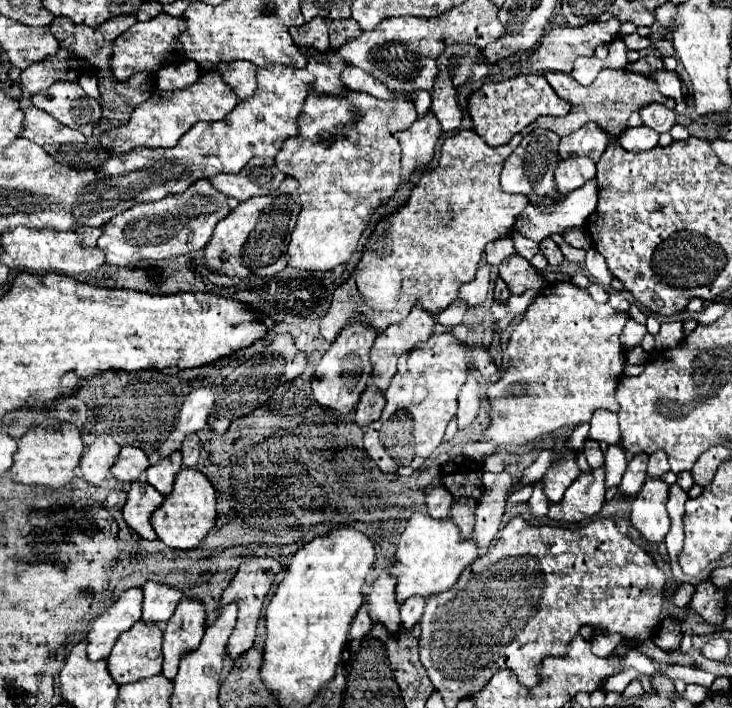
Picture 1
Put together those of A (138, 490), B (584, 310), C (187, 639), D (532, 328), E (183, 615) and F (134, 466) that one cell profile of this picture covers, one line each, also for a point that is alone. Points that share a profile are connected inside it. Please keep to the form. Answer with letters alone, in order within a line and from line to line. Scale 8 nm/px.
A
B D
C E
F

